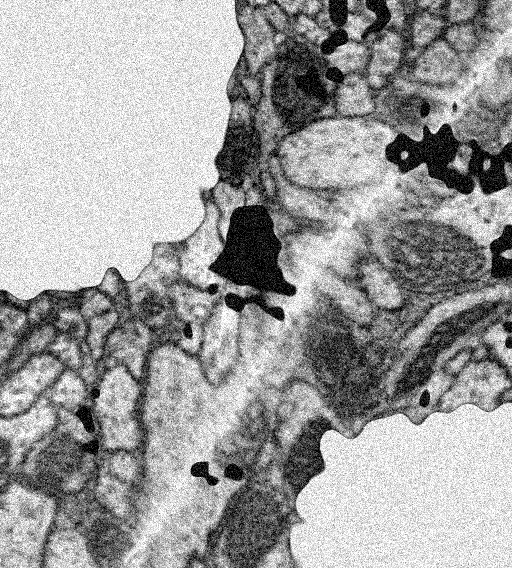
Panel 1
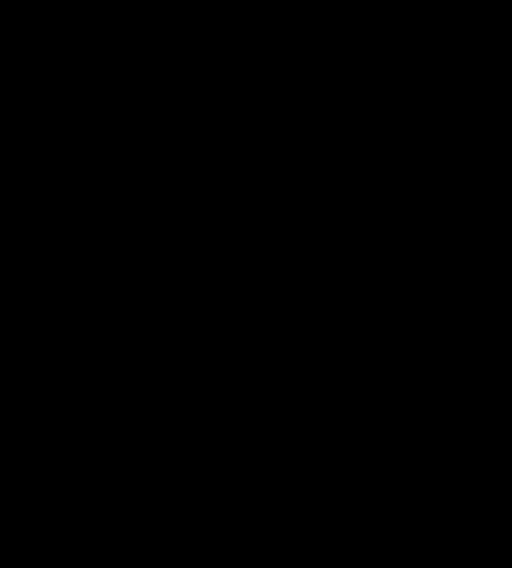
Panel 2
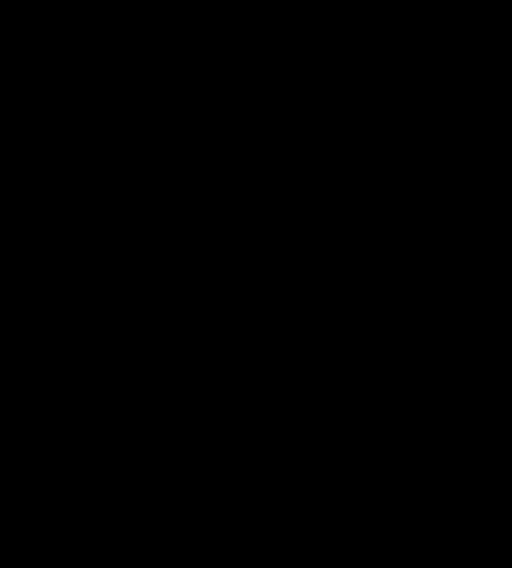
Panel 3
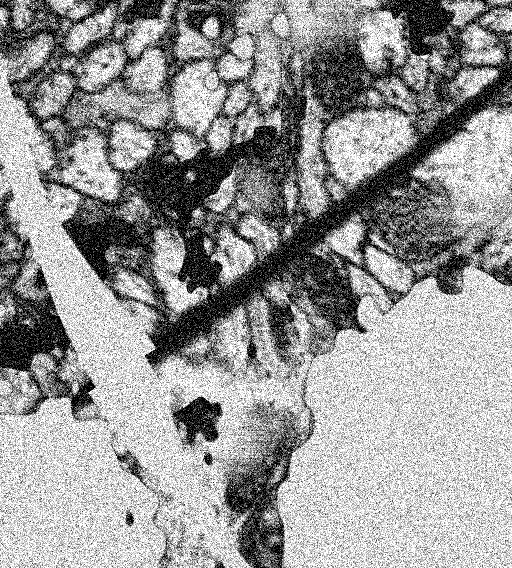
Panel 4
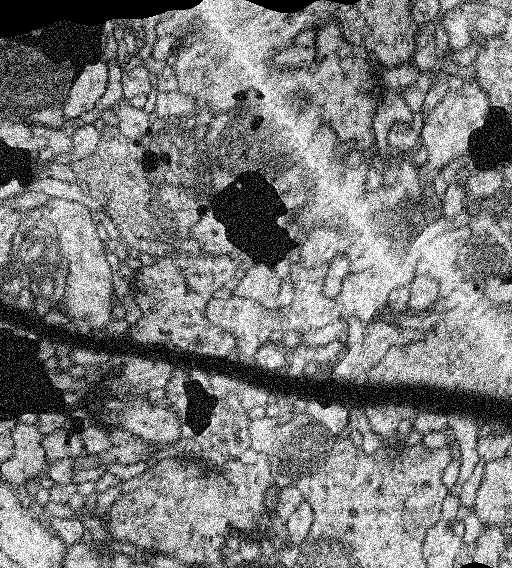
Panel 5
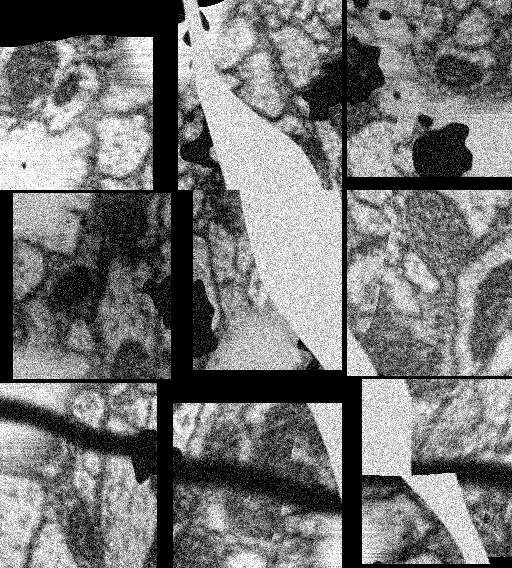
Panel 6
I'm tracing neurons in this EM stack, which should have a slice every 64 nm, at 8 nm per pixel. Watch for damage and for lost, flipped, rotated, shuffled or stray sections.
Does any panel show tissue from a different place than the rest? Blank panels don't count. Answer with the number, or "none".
5

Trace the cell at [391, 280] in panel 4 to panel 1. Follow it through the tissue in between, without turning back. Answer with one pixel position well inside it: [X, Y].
[385, 292]

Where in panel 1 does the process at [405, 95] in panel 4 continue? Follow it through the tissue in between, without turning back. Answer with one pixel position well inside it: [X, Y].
[354, 100]

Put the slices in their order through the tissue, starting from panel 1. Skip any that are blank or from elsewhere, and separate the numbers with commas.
1, 6, 4

